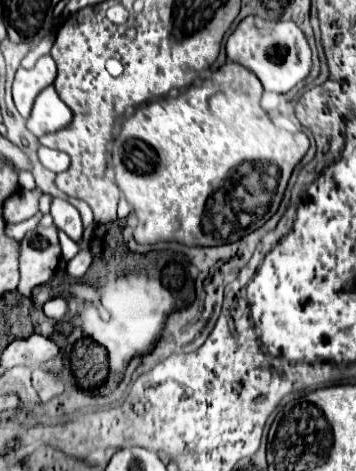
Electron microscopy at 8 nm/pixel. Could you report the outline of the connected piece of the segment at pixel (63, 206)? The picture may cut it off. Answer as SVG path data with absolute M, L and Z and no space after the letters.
M53 198L51 200L51 216L53 216L57 228L63 230L69 238L73 238L75 242L81 240L81 236L83 236L81 216L79 216L79 212L67 200Z

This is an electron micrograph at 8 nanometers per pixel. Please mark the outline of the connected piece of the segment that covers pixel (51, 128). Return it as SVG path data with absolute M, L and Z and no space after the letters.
M51 92L51 102L41 102L41 110L33 110L27 118L27 128L33 134L59 132L71 124L71 110L61 102L57 92Z

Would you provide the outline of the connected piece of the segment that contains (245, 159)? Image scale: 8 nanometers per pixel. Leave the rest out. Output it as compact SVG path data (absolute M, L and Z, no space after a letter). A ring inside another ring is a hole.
M227 62L201 86L189 86L187 92L175 98L139 106L137 112L123 122L111 146L113 170L117 186L123 190L139 220L135 228L135 240L139 244L155 244L161 240L175 240L185 246L225 244L225 240L233 236L233 228L229 228L233 212L225 212L229 204L213 204L213 200L229 200L229 196L237 196L237 192L249 192L249 196L257 192L257 224L265 224L277 212L293 168L309 150L309 138L305 132L279 130L261 108L261 92L263 86L251 70ZM245 182L259 182L259 186L249 188Z

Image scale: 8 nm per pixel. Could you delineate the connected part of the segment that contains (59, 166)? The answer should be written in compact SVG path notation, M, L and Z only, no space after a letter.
M39 148L39 160L45 168L49 168L51 172L65 172L69 170L69 156L65 152L59 152L59 150L51 150L51 148Z

